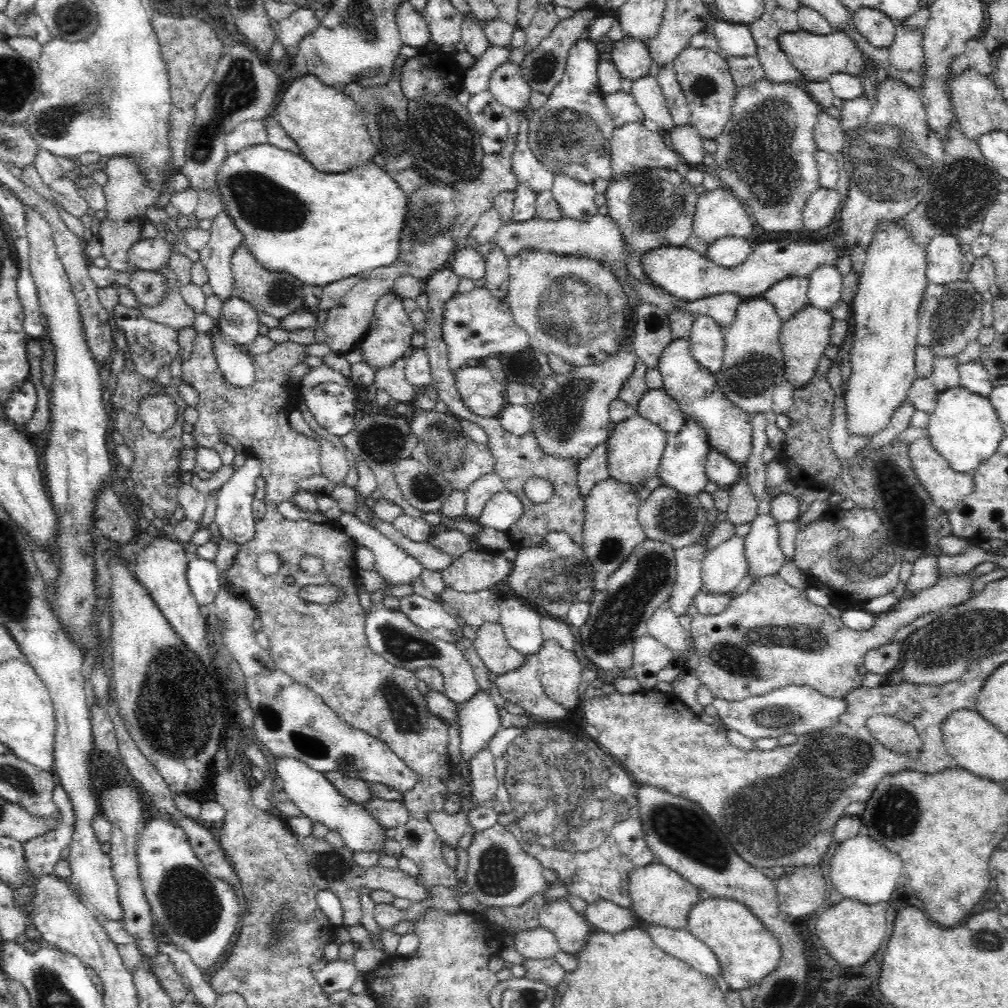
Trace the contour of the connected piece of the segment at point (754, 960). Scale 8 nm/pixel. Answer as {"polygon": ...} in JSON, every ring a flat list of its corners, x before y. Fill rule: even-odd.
{"polygon":[[708,898,696,902,690,909,687,929,713,950,720,965,717,978,724,989,739,991,756,986,778,966,779,942,750,909,731,898]]}

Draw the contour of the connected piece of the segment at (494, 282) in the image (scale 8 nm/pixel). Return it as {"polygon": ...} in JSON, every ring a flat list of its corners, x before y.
{"polygon":[[494,248,485,258,484,286,494,298,506,298,509,287,509,258]]}

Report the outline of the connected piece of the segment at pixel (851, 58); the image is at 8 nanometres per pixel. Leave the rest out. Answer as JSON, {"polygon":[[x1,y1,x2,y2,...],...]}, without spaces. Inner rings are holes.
{"polygon":[[802,30,782,32,779,45,807,82,827,81,836,73,860,76,866,72,867,64,862,51,858,49,856,42,842,31,836,30,827,35,816,35]]}

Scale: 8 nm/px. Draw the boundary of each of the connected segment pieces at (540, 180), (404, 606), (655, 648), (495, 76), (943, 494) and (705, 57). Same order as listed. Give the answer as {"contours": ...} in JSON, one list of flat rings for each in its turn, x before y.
{"contours":[[[527,117,521,118,517,136,511,158,512,172,516,175,517,181,536,194,550,190,556,173,546,168,531,151,528,143,529,120]],[[412,593,399,598,399,610,420,629,440,640,455,644,463,637,462,626,436,601]],[[649,634,636,640,632,650,632,673,642,689,652,689,659,680,656,674,674,658,672,653]],[[510,61,500,64,490,74,488,90,508,112,528,106,532,92,527,78,524,78,522,67]],[[928,436,911,441,908,449,913,474,943,511,950,511,973,489,972,473,956,473,942,458]],[[709,45,702,48,684,48,671,65,676,71,691,112,689,124,697,130,702,139,715,140,730,120,731,106,737,93,728,63,712,51]]]}

